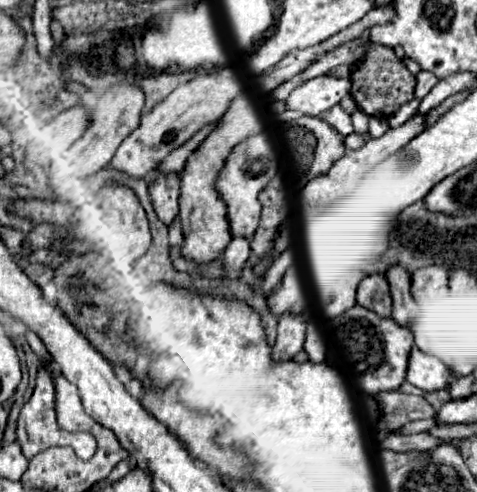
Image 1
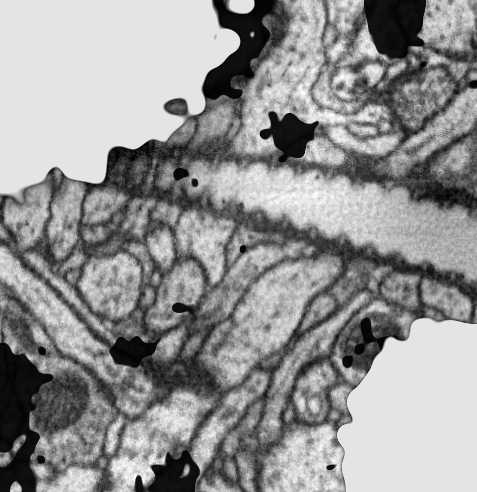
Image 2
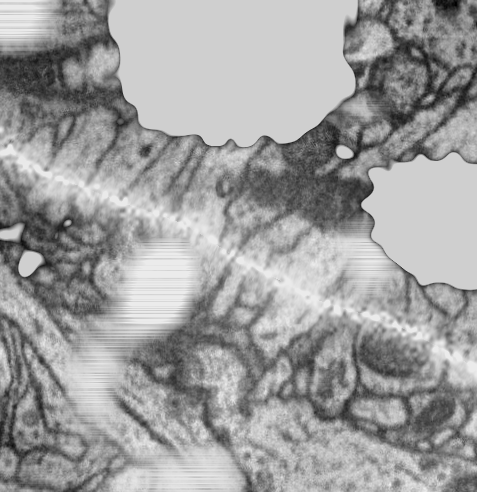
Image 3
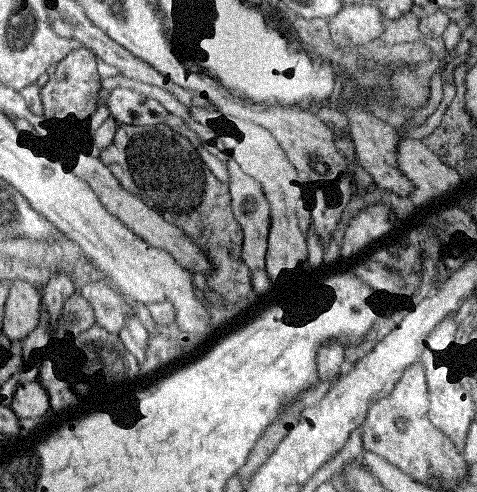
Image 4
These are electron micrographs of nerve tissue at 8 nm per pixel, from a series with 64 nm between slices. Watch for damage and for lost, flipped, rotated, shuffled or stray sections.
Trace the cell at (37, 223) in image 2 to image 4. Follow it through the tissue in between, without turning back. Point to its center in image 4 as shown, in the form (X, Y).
(436, 185)

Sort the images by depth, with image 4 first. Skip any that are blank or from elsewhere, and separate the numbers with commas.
4, 1, 3, 2

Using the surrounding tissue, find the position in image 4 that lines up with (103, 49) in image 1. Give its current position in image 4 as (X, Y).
(397, 91)

